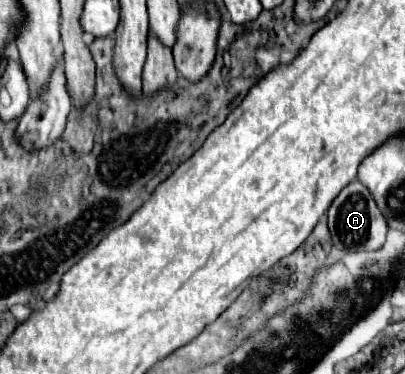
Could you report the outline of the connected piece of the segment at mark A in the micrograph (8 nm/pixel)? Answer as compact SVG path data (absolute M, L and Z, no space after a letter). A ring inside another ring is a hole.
M354 180L332 200L328 208L328 228L334 246L340 250L380 250L386 242L388 222L384 214L380 214L380 208L376 206L370 190L362 182Z

